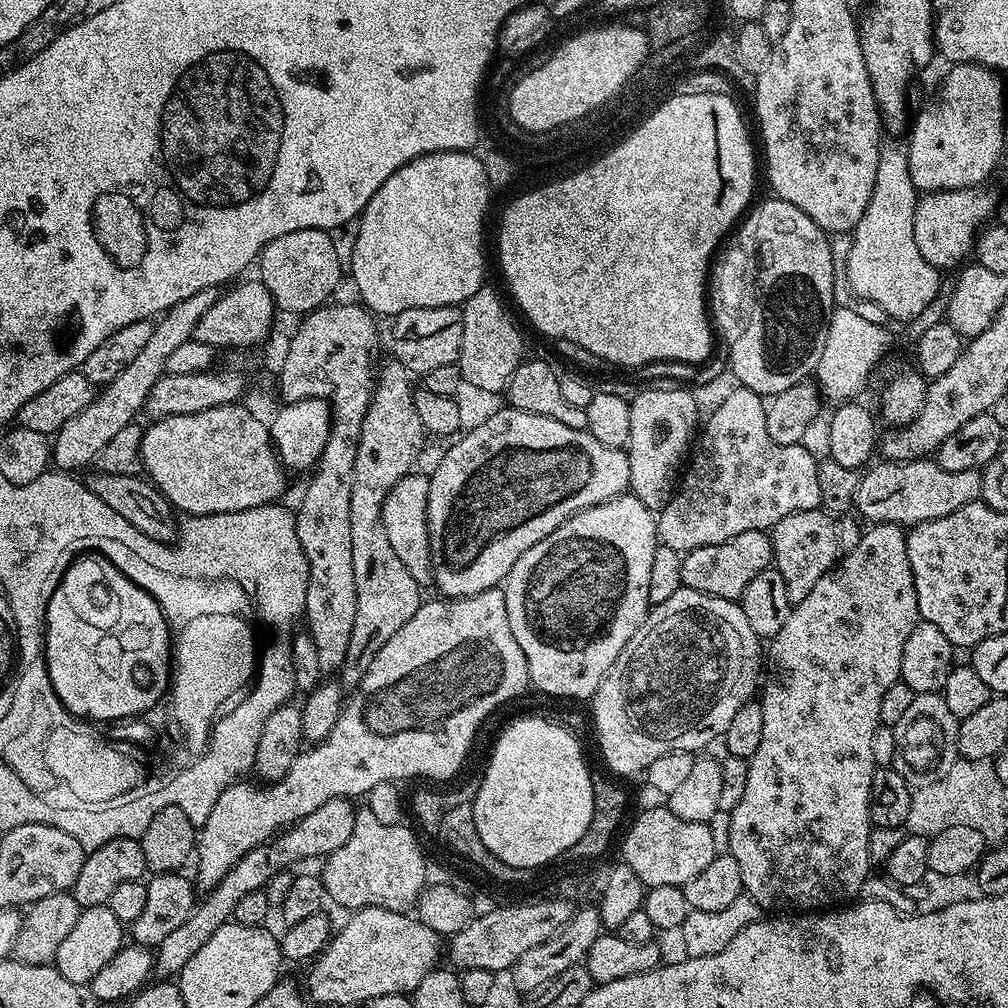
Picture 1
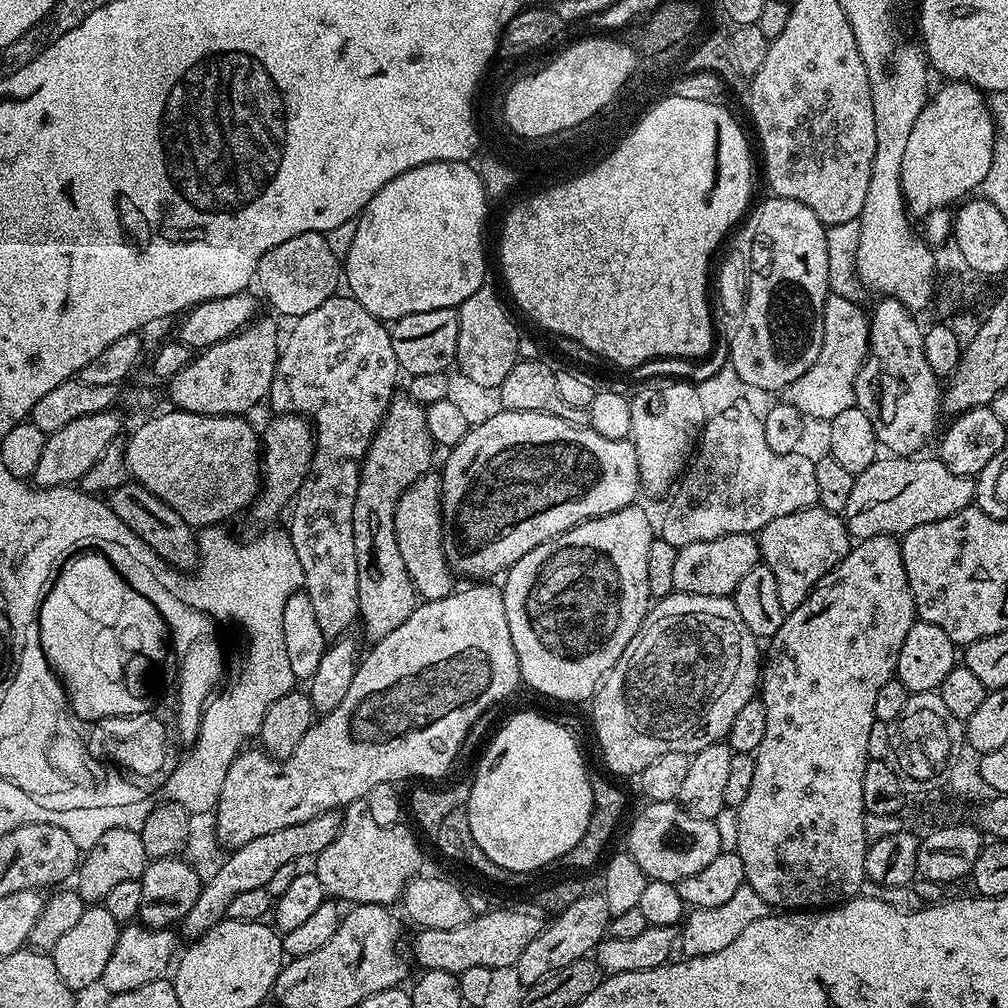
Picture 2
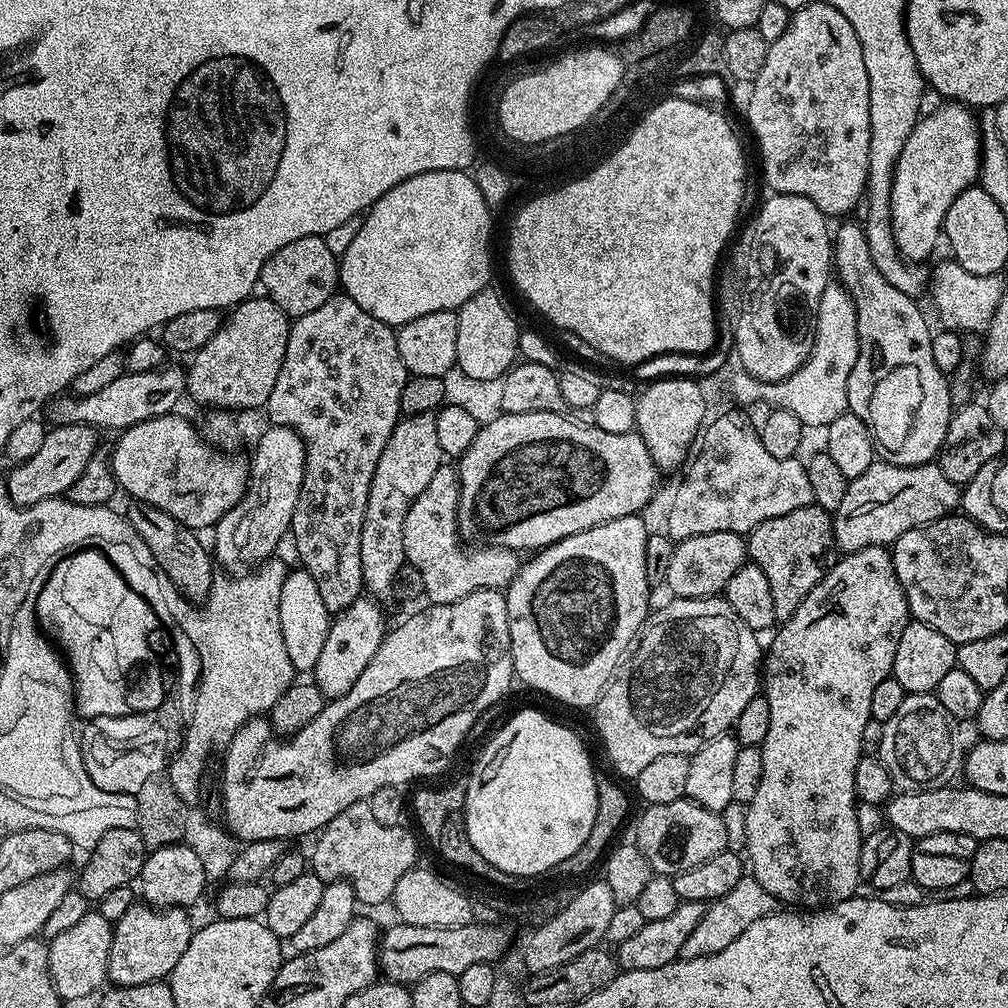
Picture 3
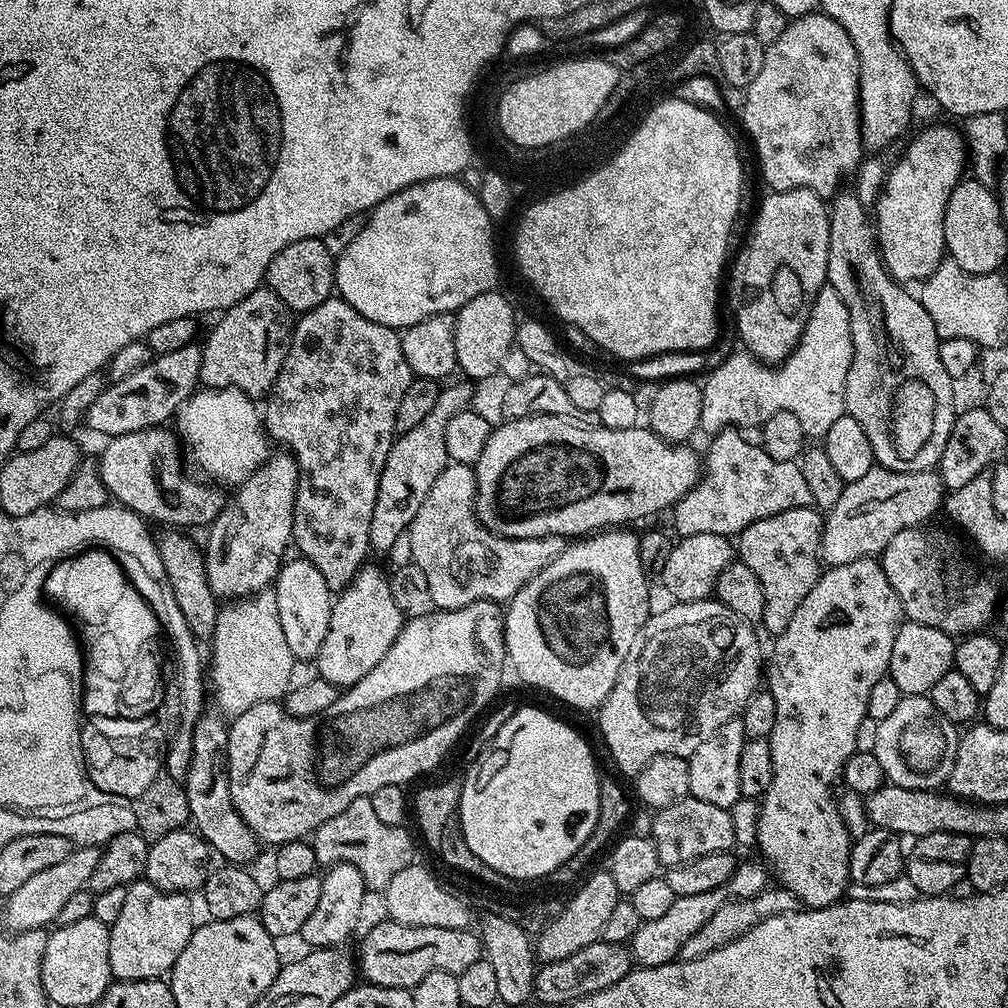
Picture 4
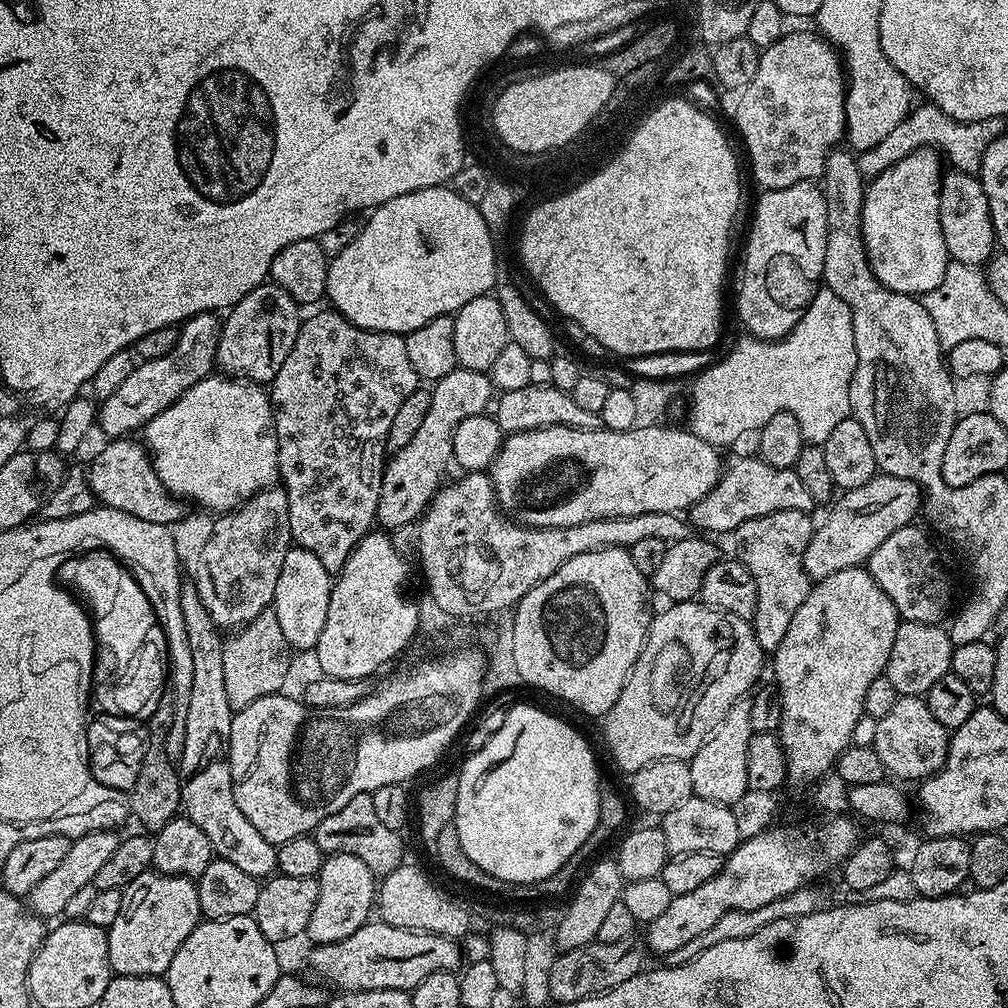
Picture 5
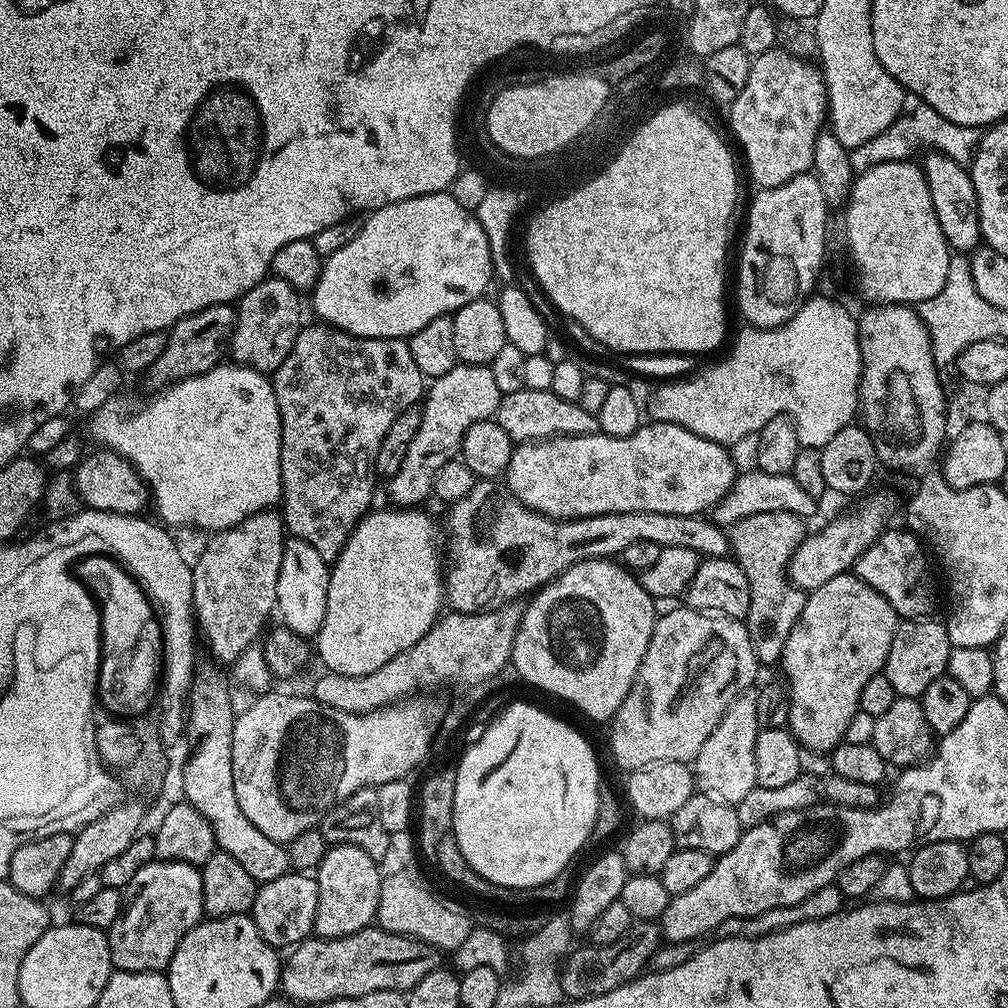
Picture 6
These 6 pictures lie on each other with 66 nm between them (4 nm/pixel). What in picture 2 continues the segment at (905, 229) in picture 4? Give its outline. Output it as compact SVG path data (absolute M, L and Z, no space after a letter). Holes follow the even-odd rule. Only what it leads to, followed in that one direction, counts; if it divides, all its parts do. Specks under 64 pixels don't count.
M963 82L941 85L931 93L922 114L918 114L902 157L904 207L912 218L927 218L931 212L955 205L975 193L986 178L994 153L995 122L985 93Z

